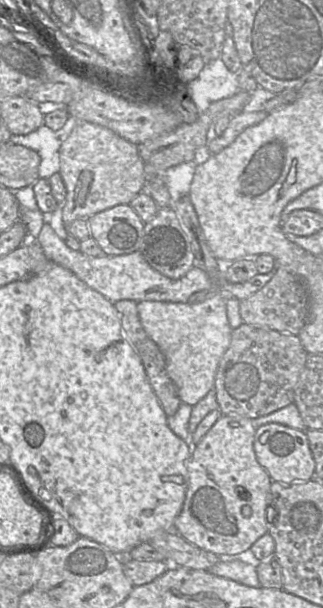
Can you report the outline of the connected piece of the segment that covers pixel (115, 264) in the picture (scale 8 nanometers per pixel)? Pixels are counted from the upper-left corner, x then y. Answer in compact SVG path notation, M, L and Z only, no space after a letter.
M49 224L43 225L36 242L49 261L70 270L80 280L100 292L112 303L125 299L136 302L147 300L187 303L192 294L203 290L218 290L220 293L242 301L261 290L275 275L275 270L264 275L258 273L246 282L232 284L224 278L213 281L205 271L193 266L186 275L174 280L152 268L141 251L126 255L101 255L98 257L86 255L81 251L74 251L66 245L65 240L61 239Z

